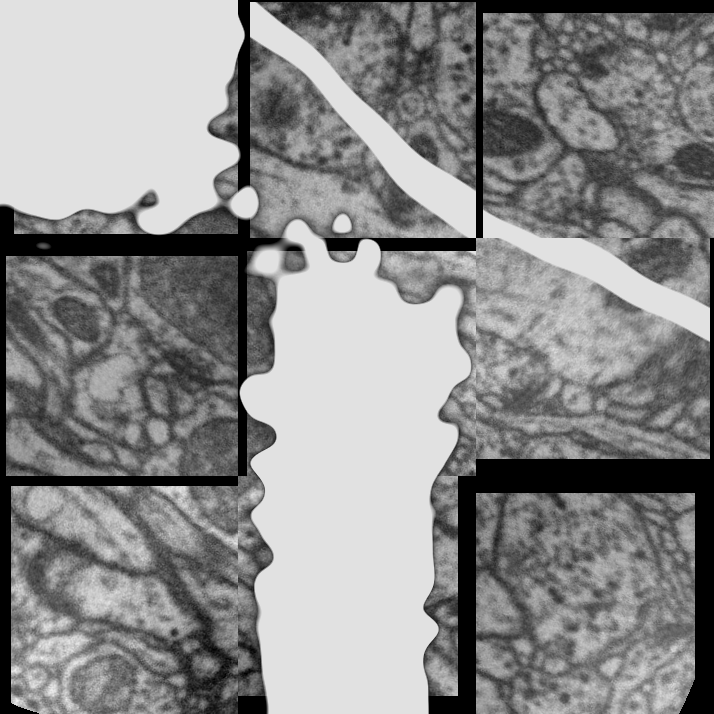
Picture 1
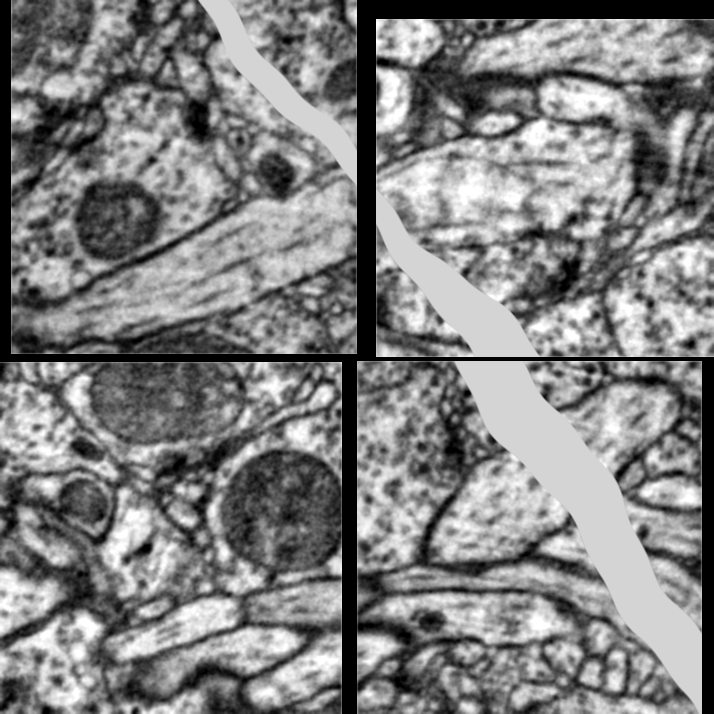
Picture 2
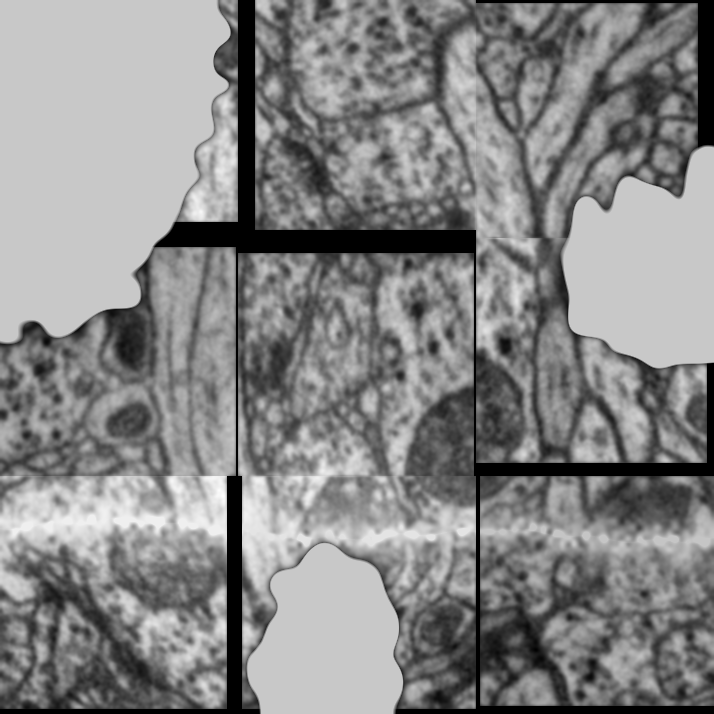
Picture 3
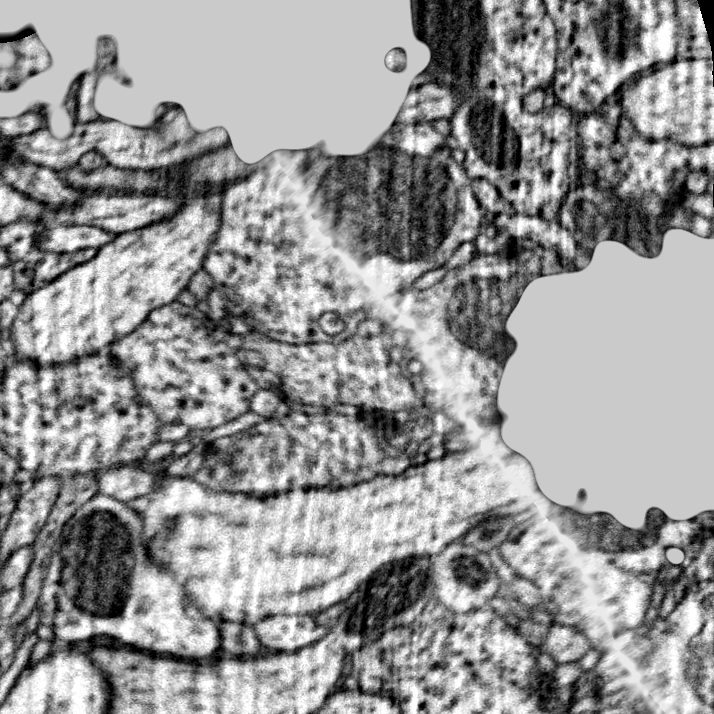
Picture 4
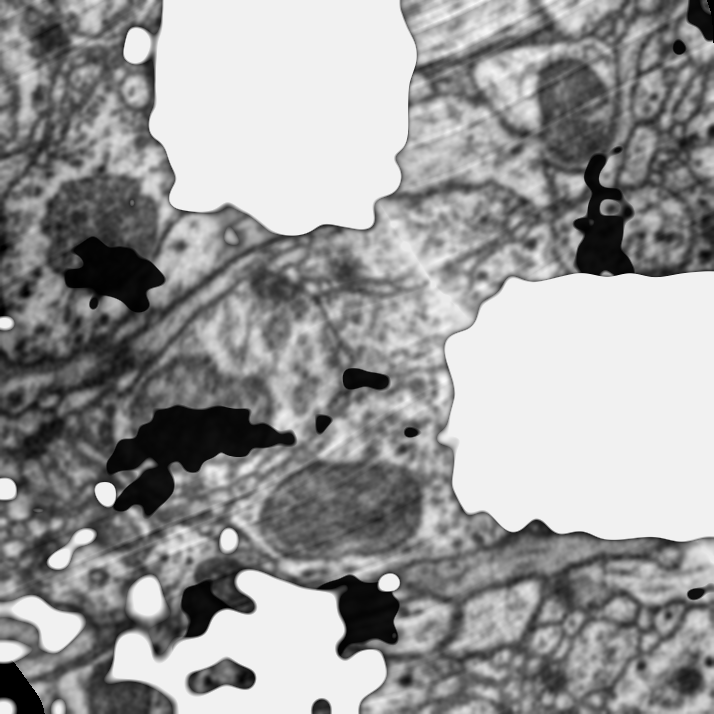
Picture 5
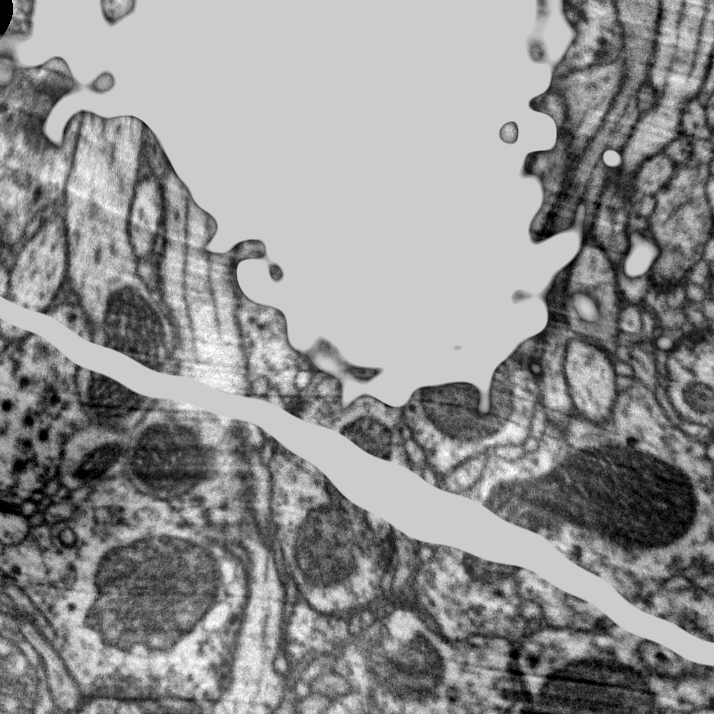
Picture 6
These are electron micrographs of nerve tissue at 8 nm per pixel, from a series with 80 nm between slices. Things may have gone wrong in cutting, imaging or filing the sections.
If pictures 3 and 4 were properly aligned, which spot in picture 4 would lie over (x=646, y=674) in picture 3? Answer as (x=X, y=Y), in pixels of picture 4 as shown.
(x=602, y=0)

